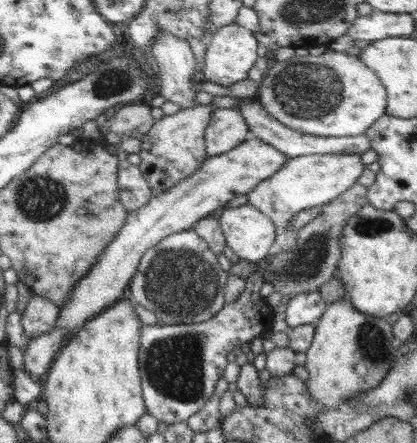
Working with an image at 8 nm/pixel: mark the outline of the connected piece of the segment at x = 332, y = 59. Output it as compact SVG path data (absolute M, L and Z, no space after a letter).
M327 49L319 56L311 55L310 53L305 56L295 55L289 62L278 62L274 64L270 70L267 71L266 77L260 81L259 88L256 92L256 100L266 109L270 116L279 120L284 126L288 126L292 130L302 131L304 134L314 134L314 136L358 136L364 135L366 130L385 114L387 105L386 88L382 86L382 82L370 71L356 55L349 55L344 51L336 51Z

